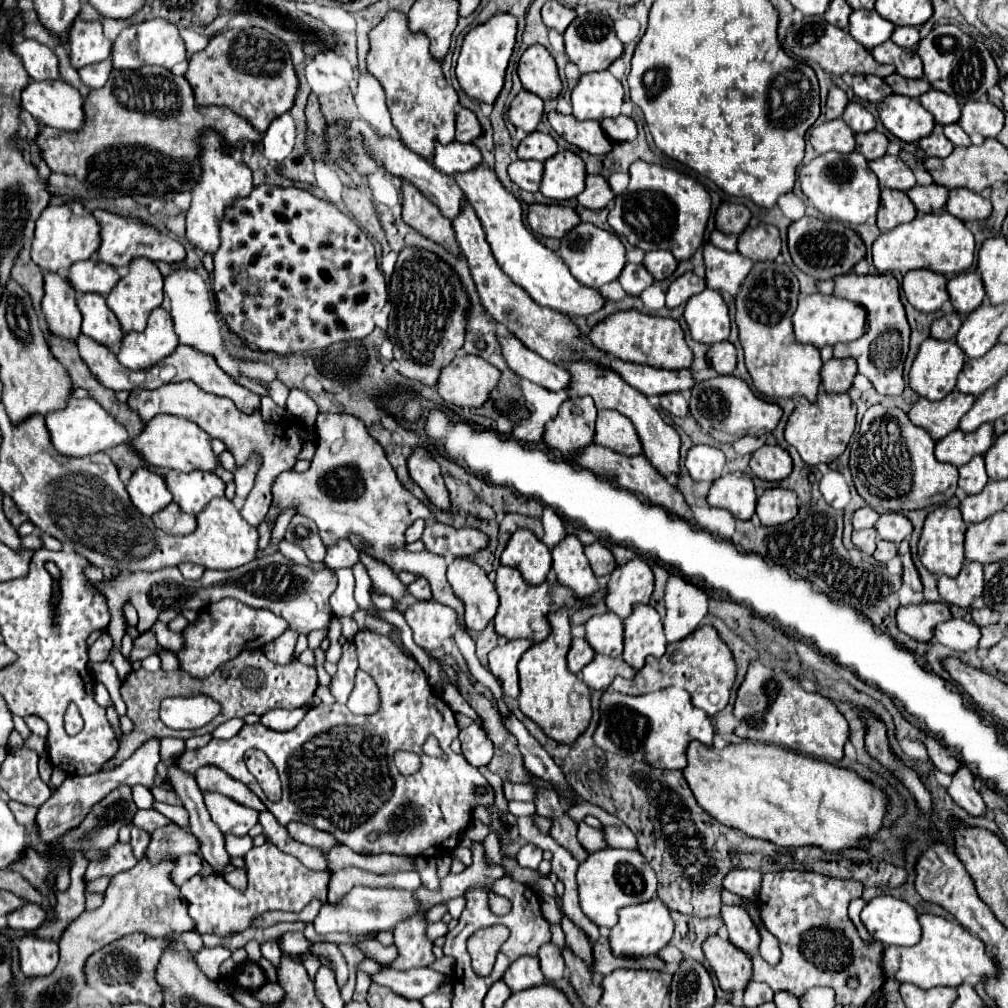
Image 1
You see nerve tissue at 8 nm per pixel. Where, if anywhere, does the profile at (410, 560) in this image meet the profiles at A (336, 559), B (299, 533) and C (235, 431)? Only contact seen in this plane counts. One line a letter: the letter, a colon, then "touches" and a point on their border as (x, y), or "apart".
A: touches (336, 541)
B: touches (315, 524)
C: touches (273, 483)

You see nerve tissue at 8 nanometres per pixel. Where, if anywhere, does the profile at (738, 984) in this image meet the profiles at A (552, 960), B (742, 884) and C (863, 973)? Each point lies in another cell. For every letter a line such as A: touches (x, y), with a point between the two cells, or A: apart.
A: apart
B: apart
C: touches (752, 972)

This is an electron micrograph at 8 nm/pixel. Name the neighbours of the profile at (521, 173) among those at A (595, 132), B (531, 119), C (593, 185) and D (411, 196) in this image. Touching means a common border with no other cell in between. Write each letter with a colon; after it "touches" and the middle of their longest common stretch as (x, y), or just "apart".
A: apart
B: apart
C: apart
D: apart

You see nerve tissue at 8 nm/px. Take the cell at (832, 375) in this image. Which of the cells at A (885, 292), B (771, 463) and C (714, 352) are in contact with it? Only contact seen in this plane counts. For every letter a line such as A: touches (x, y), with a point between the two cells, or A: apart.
A: touches (849, 357)
B: apart
C: apart

